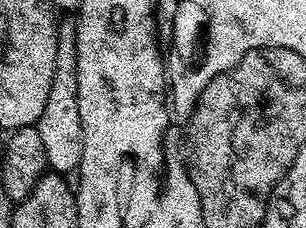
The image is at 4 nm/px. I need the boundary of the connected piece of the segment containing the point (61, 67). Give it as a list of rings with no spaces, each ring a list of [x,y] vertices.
[[[70,20],[67,26],[58,26],[58,46],[56,52],[56,68],[52,72],[52,88],[48,88],[48,104],[44,104],[44,112],[37,120],[42,151],[46,157],[46,165],[53,173],[69,175],[77,171],[78,162],[82,159],[82,125],[78,111],[78,81],[76,80],[76,28],[77,21]]]

